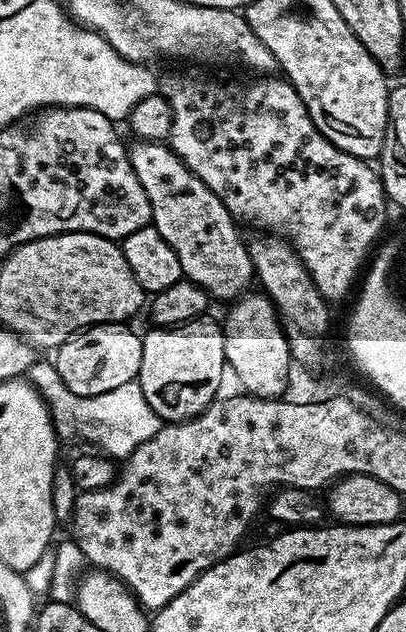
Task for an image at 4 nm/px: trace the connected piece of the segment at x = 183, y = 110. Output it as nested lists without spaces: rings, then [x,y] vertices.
[[[171,75],[164,83],[162,80],[161,93],[169,101],[173,113],[169,146],[184,165],[220,198],[225,205],[225,209],[229,211],[234,220],[243,225],[244,223],[252,223],[255,227],[263,227],[259,229],[287,240],[292,249],[299,255],[300,261],[303,262],[305,269],[310,273],[323,298],[327,301],[343,299],[347,295],[347,290],[351,286],[353,286],[352,288],[356,286],[357,280],[360,278],[373,248],[376,246],[375,238],[382,233],[383,223],[388,222],[386,213],[388,198],[383,193],[383,181],[369,167],[366,159],[354,159],[349,153],[333,146],[319,132],[317,125],[313,125],[301,97],[295,91],[295,88],[287,82],[286,78],[271,78],[275,77],[255,77],[252,78],[255,79],[252,83],[218,83],[215,79],[194,79],[191,75]]]

